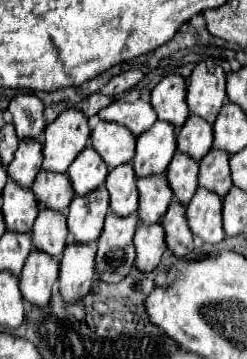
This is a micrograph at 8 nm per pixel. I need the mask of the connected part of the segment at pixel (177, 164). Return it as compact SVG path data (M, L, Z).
M179 151L175 153L173 161L167 167L165 175L167 175L169 187L173 189L177 201L181 201L181 205L187 205L199 187L197 185L197 171L199 171L199 163Z

